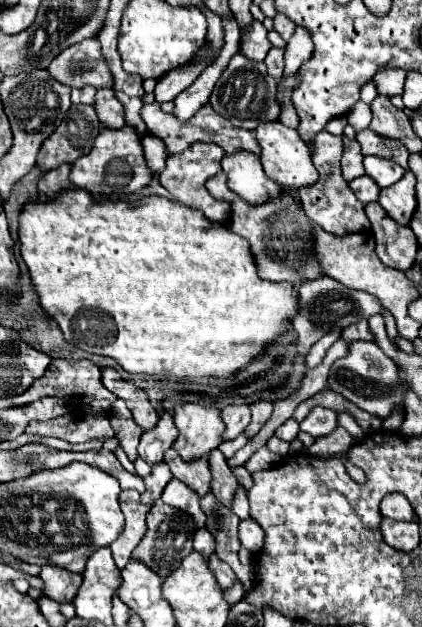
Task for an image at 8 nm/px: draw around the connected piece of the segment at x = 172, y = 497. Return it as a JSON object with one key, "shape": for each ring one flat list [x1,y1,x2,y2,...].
{"shape":[[172,478,164,492,162,492,162,500,174,508,180,508,180,510,186,510,188,514,192,514,194,522,198,522,198,526,204,526,206,524,206,514,202,512,200,508,200,496,190,490,184,482,180,482,178,478]]}

